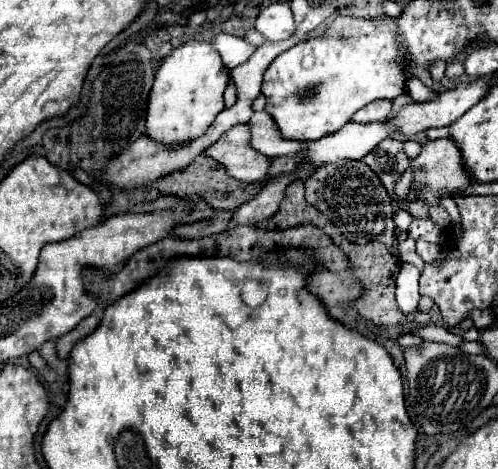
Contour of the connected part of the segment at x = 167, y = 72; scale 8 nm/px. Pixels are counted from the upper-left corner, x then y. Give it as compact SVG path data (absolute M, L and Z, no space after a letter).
M189 40L183 46L171 50L169 56L165 56L159 62L159 68L155 72L153 88L147 98L147 116L145 116L145 136L153 142L165 144L165 146L181 146L187 144L199 136L203 136L209 128L209 124L215 120L215 116L225 108L223 106L223 92L229 84L229 70L223 66L221 56L217 50L213 50L207 42Z

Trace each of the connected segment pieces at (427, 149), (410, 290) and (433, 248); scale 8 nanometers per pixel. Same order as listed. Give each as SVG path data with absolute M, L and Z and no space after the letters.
M445 138L445 140L429 140L423 144L423 152L411 160L411 166L415 168L415 178L413 178L413 184L411 184L411 194L403 200L403 206L401 208L407 208L407 204L417 196L421 198L425 204L439 204L439 196L437 192L447 192L447 194L453 194L455 190L461 192L461 188L469 188L477 182L473 182L471 174L467 172L465 168L465 162L463 162L463 154L459 150L459 146L451 140L451 138Z
M405 262L397 276L397 306L405 314L411 314L417 310L419 296L421 296L419 294L419 270L411 262Z
M417 240L417 256L423 258L425 262L429 260L437 260L441 256L441 252L437 252L439 244L429 244L425 240Z

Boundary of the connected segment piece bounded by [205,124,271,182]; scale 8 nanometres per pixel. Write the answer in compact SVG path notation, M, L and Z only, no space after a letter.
M239 124L225 132L225 136L221 136L221 140L217 140L217 144L213 144L205 156L215 158L237 180L263 182L269 176L271 158L257 152L249 142L249 124Z

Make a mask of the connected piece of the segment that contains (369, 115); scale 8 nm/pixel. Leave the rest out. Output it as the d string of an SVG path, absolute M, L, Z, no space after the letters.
M375 100L373 104L367 104L361 108L353 120L359 124L371 124L371 122L387 122L393 116L393 102L391 100Z

